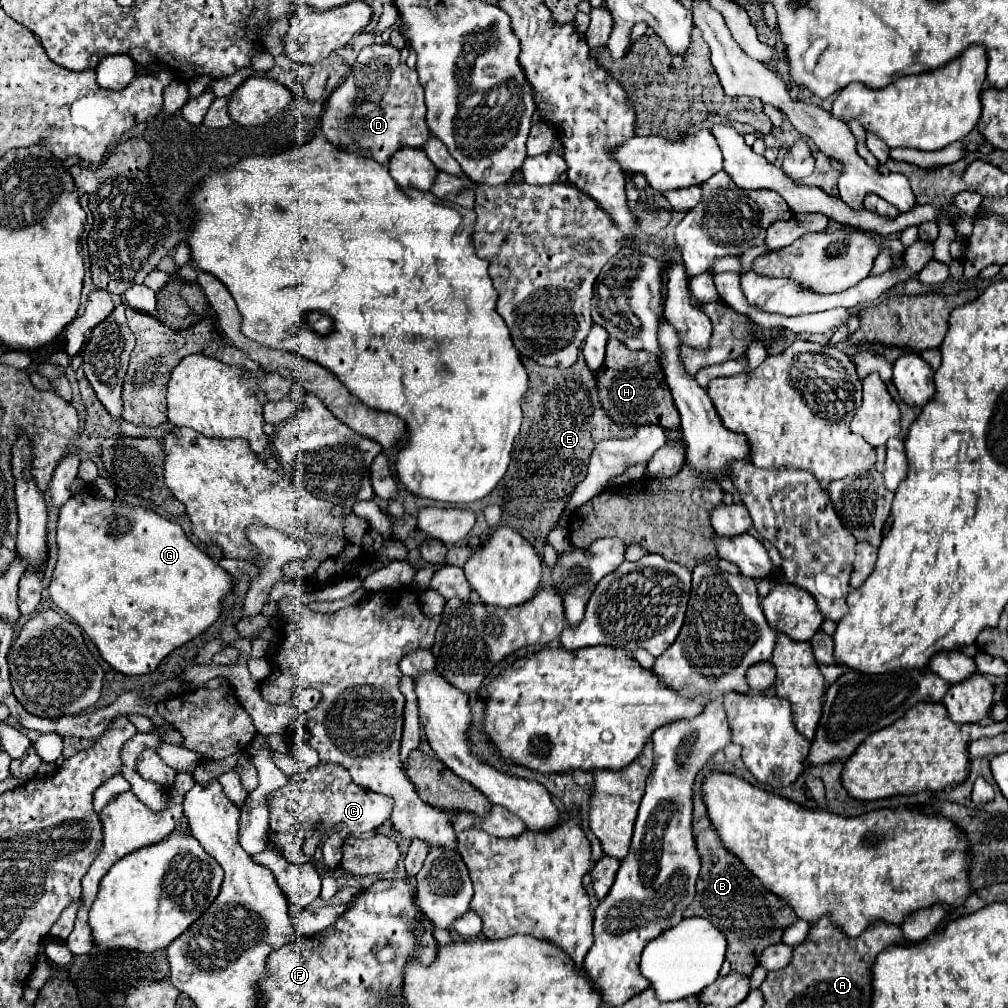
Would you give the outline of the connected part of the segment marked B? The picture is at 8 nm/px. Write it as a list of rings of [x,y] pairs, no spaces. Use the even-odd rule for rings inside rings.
[[[706,828],[696,836],[698,854],[702,860],[702,870],[696,882],[696,898],[684,910],[684,916],[702,916],[718,926],[726,938],[728,948],[726,958],[734,972],[750,974],[758,966],[760,952],[782,940],[782,930],[796,920],[796,912],[780,896],[770,892],[760,884],[750,870],[720,844],[720,836],[714,828]]]

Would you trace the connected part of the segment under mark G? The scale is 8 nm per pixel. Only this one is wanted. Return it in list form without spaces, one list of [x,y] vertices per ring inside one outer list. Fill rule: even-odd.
[[[86,484],[86,488],[78,494],[74,494],[62,508],[60,508],[60,516],[58,516],[58,528],[56,528],[56,542],[58,542],[58,562],[50,580],[50,598],[52,602],[62,608],[88,636],[90,640],[96,644],[96,648],[100,650],[102,658],[118,672],[128,674],[128,676],[140,676],[140,674],[148,674],[152,670],[156,670],[158,662],[162,662],[174,648],[186,644],[188,640],[196,638],[198,634],[202,634],[210,624],[216,622],[216,618],[220,616],[220,606],[222,606],[222,598],[228,594],[228,590],[232,588],[232,580],[228,576],[226,570],[222,570],[208,554],[204,554],[200,548],[196,548],[184,534],[182,526],[176,522],[170,522],[162,516],[158,516],[154,510],[142,508],[142,506],[134,506],[134,504],[126,504],[120,500],[102,500],[92,492],[92,486]]]

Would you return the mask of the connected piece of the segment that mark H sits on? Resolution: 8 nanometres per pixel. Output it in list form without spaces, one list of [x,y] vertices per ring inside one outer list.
[[[610,338],[604,364],[596,374],[596,384],[604,412],[608,412],[608,416],[612,416],[618,426],[638,428],[642,424],[656,424],[674,432],[680,428],[680,412],[674,406],[672,392],[666,384],[662,364],[656,354],[644,350],[632,352],[618,340]]]

